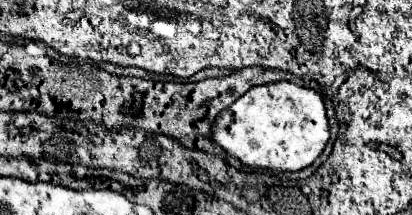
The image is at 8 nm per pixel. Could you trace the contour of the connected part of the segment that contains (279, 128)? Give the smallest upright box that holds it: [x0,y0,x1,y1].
[212,82,330,172]

